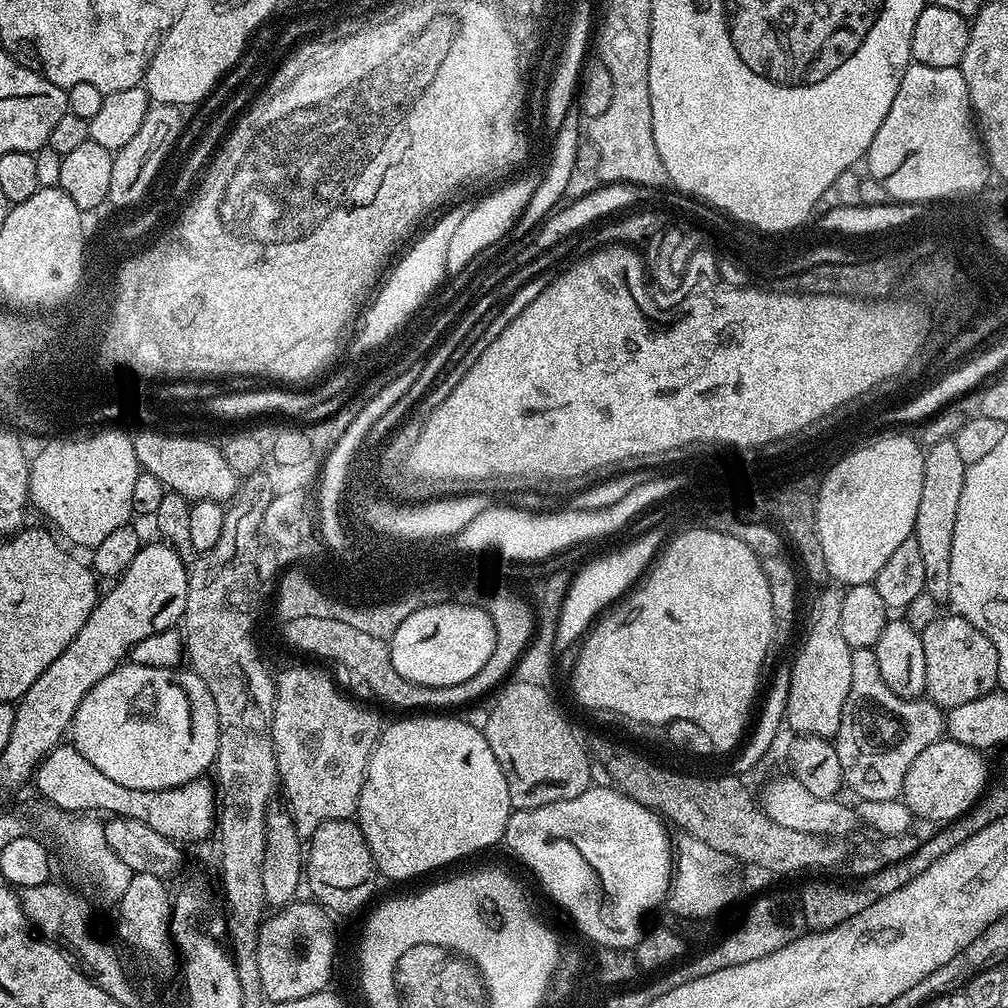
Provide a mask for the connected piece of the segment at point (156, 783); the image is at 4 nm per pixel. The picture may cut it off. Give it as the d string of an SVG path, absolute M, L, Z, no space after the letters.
M131 662L121 663L98 686L94 686L82 698L72 719L70 743L72 747L102 770L113 782L130 790L170 790L191 780L199 780L213 767L218 754L220 723L218 706L214 706L214 694L206 690L206 682L187 667L151 668Z

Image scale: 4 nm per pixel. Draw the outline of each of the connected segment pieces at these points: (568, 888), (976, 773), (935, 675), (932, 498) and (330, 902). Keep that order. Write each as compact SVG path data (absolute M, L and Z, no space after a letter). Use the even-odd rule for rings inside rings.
M590 786L578 798L513 811L503 843L540 879L553 902L568 911L582 935L589 936L596 946L631 949L642 937L640 919L651 908L660 908L665 903L672 883L674 840L668 837L664 826L665 821L653 809L640 805L615 787ZM584 880L596 880L600 892L587 888Z
M947 738L935 740L930 746L926 746L926 750L922 750L922 754L918 754L918 758L914 758L910 770L906 770L902 799L906 807L912 811L913 817L920 819L921 816L922 819L933 820L936 823L934 825L940 826L968 814L977 801L984 796L990 784L988 764L984 761L984 756L985 753L981 749L964 746L962 742L954 742Z
M937 615L936 620L921 631L920 637L926 653L924 690L927 699L947 710L997 691L1000 683L998 650L994 642L990 642L990 638L986 638L986 634L982 634L982 630L978 630L978 626L974 626L966 617Z
M955 439L943 440L937 444L927 445L924 452L924 469L922 470L922 498L918 502L918 514L916 515L916 527L914 535L918 542L926 573L924 591L930 594L930 598L936 600L937 605L944 606L949 603L950 594L950 546L954 534L954 522L958 514L958 498L962 494L964 485L965 465L958 454L958 446Z
M335 820L318 826L308 840L303 875L310 896L327 911L348 914L362 907L376 892L378 873L359 823Z

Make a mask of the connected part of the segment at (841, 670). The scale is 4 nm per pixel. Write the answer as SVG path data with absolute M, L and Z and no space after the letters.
M828 586L816 600L812 608L812 625L808 628L808 637L796 656L796 661L791 661L792 673L790 674L790 690L788 704L785 706L787 727L793 728L793 733L802 736L835 737L838 730L838 722L842 722L842 706L846 702L846 694L850 694L850 658L852 648L846 642L846 637L840 628L840 612L842 611L842 598L844 588L840 586Z

